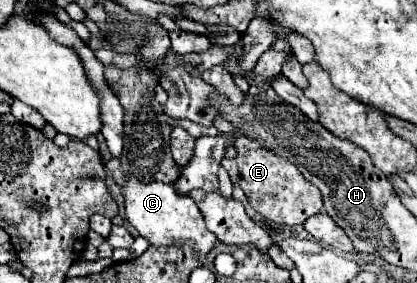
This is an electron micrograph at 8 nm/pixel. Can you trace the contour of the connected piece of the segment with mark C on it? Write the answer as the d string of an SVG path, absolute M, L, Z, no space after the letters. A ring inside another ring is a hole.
M123 174L123 196L125 196L125 212L129 224L147 238L153 246L169 246L177 240L193 240L195 252L207 254L217 242L215 236L205 228L203 216L191 196L181 196L173 184L163 182L141 182L131 174Z

